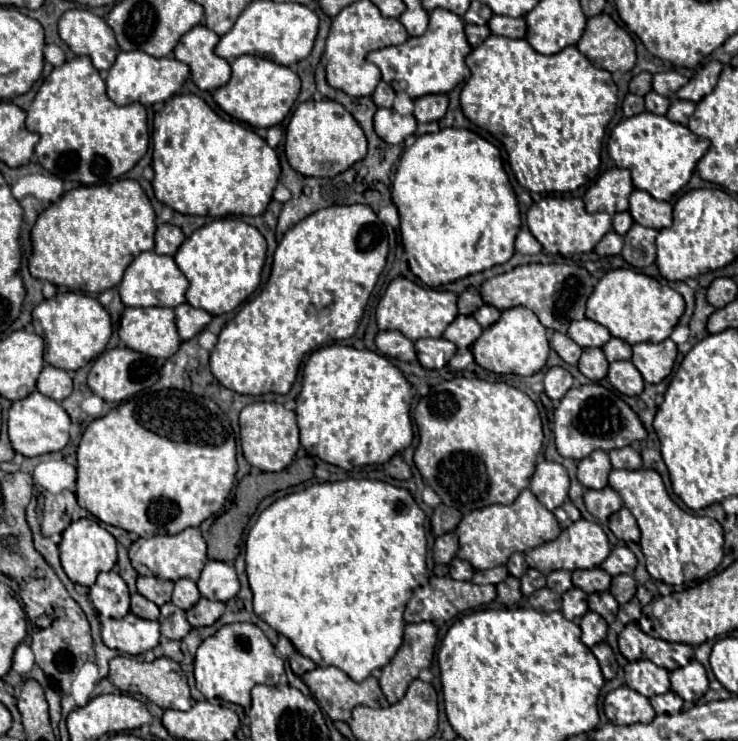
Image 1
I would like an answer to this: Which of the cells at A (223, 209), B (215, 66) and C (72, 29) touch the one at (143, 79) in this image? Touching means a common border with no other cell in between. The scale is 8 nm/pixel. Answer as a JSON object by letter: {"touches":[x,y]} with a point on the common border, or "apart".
{"A":{"touches":[172,96]},"B":{"touches":[182,62]},"C":{"touches":[112,62]}}

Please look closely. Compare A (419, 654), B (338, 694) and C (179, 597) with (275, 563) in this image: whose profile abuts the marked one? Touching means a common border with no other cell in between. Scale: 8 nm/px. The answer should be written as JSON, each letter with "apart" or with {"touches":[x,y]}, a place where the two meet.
{"A":{"touches":[397,649]},"B":{"touches":[345,673]},"C":"apart"}

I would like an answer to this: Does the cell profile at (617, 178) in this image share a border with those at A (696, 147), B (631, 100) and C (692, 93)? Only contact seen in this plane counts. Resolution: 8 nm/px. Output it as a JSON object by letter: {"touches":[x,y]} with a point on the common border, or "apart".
{"A":{"touches":[629,172]},"B":"apart","C":"apart"}

